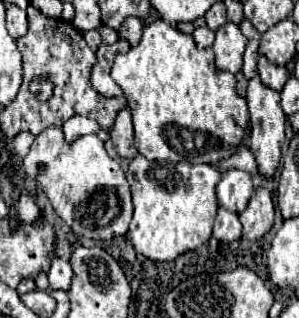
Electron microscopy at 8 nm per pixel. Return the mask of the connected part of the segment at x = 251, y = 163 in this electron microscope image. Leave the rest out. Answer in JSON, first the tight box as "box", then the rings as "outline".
{"box":[214,144,258,174],"outline":[[[240,144],[230,158],[218,160],[214,164],[214,168],[220,170],[220,172],[232,170],[232,168],[238,168],[238,170],[244,170],[244,172],[250,172],[250,174],[256,174],[258,172],[258,164],[254,160],[254,154],[250,152],[250,148],[246,144]]]}

